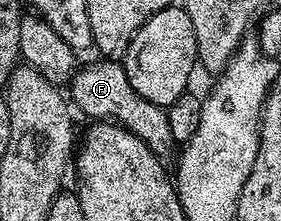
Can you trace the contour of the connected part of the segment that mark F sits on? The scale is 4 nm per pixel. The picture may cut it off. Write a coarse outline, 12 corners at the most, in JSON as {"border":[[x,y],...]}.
{"border":[[102,57],[68,84],[73,106],[144,140],[159,159],[176,144],[166,108]]}

